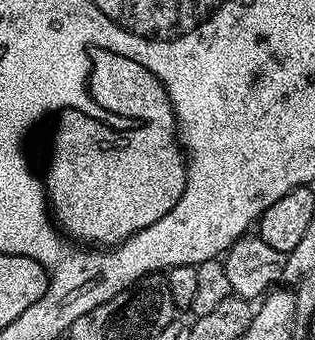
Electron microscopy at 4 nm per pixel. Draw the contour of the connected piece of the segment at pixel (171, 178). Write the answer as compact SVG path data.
M90 48L88 55L95 80L117 81L113 89L118 97L110 99L110 111L137 122L130 129L73 125L69 129L73 141L61 133L55 134L43 184L56 224L74 242L112 247L126 241L132 233L151 227L151 223L159 223L179 203L185 190L187 162L177 136L177 116L159 78L147 71L143 63L115 55L115 51Z

